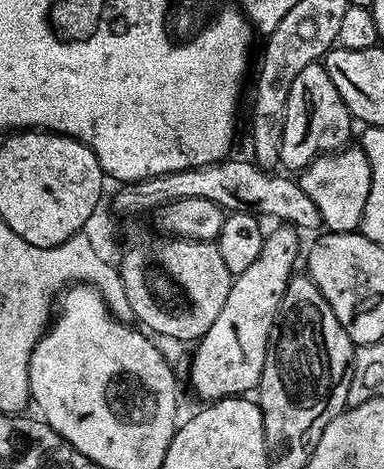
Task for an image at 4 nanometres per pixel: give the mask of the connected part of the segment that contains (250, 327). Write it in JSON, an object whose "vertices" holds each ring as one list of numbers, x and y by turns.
{"vertices":[[278,226,275,232,266,232,264,246,260,246,260,254,252,261,252,266,244,270,244,274,233,277,228,290,228,302,220,309,220,314,212,326,197,341,194,361,190,364,190,384,202,402,217,402,229,396,246,396,257,389,260,374,264,370,264,358,270,341,270,331,274,328,274,319,278,317,280,302,286,293,290,277,295,275,294,263,299,263,298,236,299,229,289,226]]}

